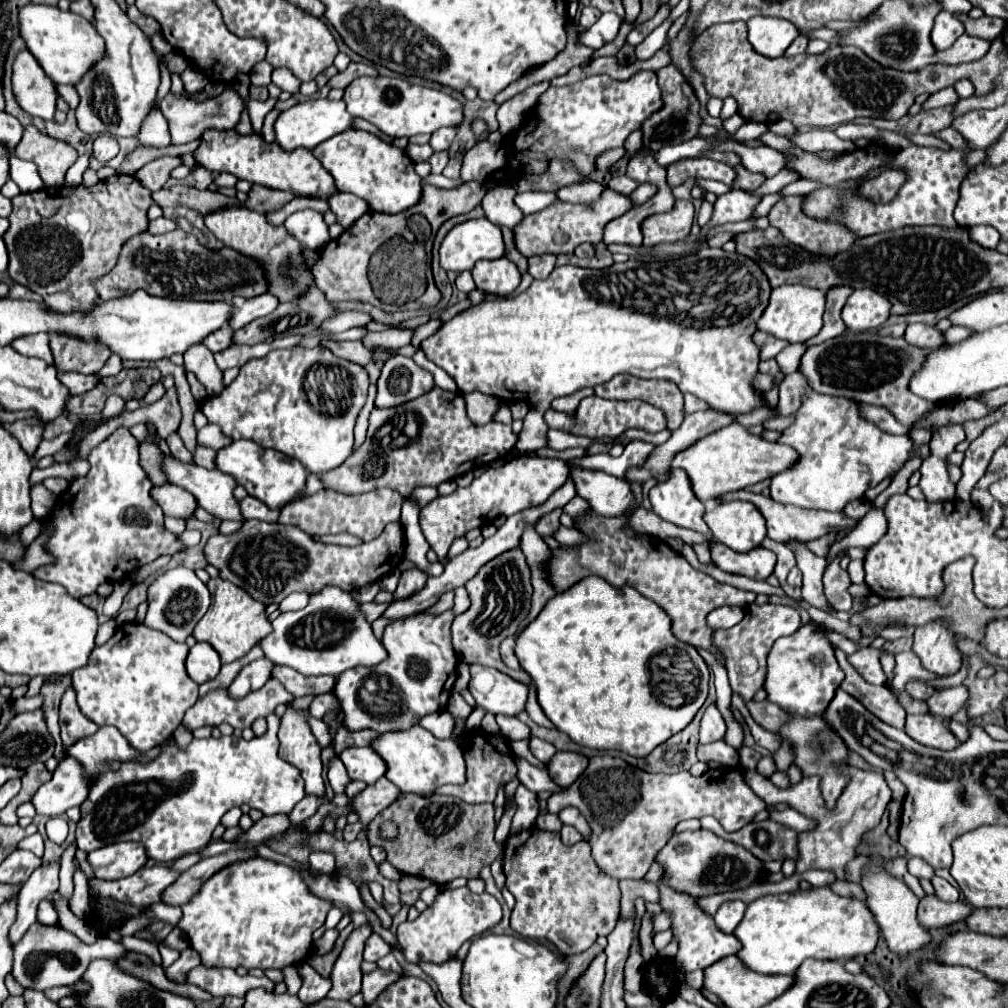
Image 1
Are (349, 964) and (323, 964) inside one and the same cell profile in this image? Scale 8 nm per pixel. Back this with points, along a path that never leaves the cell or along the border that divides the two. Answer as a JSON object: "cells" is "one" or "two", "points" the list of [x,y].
{"cells":"two","points":[[330,978],[333,966],[342,952],[347,938],[349,938],[355,928]]}

